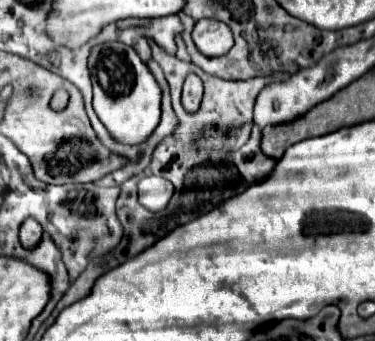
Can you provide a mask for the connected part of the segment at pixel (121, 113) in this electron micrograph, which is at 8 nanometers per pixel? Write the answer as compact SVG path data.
M106 42L102 46L94 46L90 56L90 66L94 68L94 110L100 122L108 128L110 136L120 144L142 144L146 142L158 122L160 122L160 86L154 80L148 66L140 60L132 46L122 42Z

